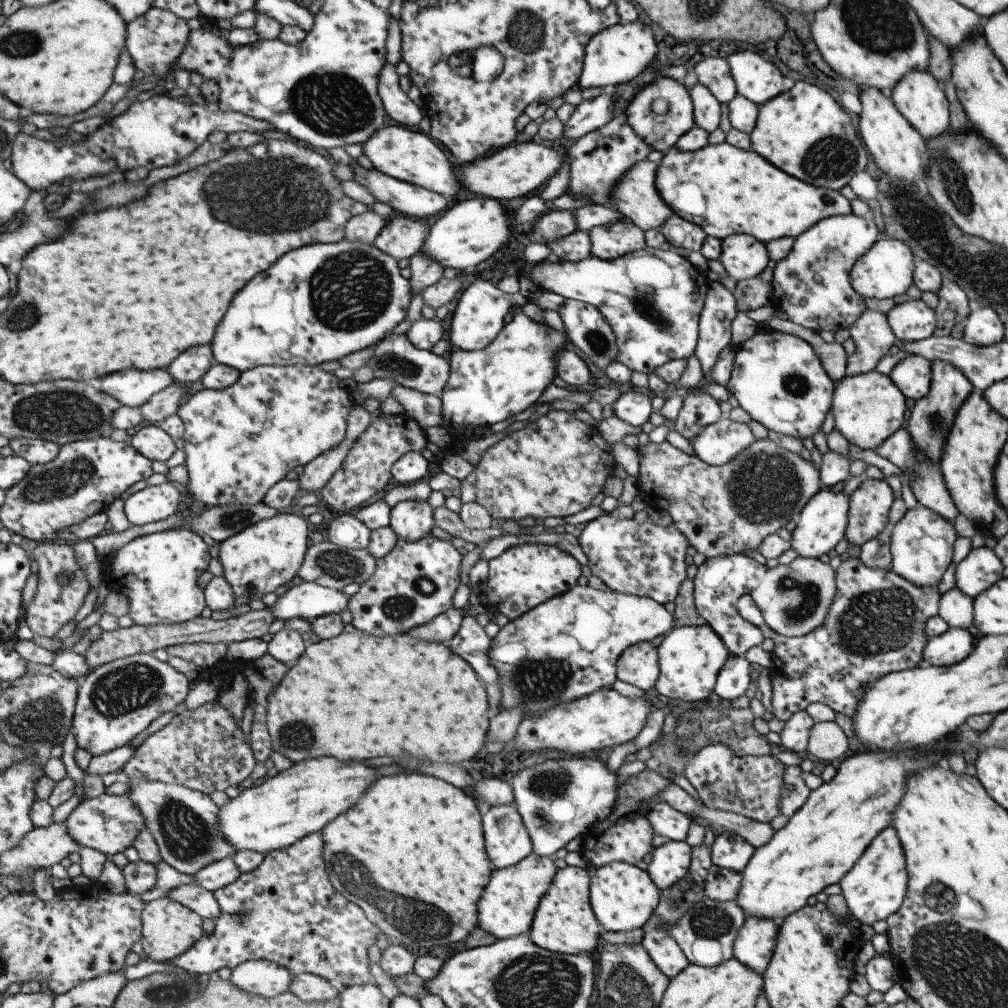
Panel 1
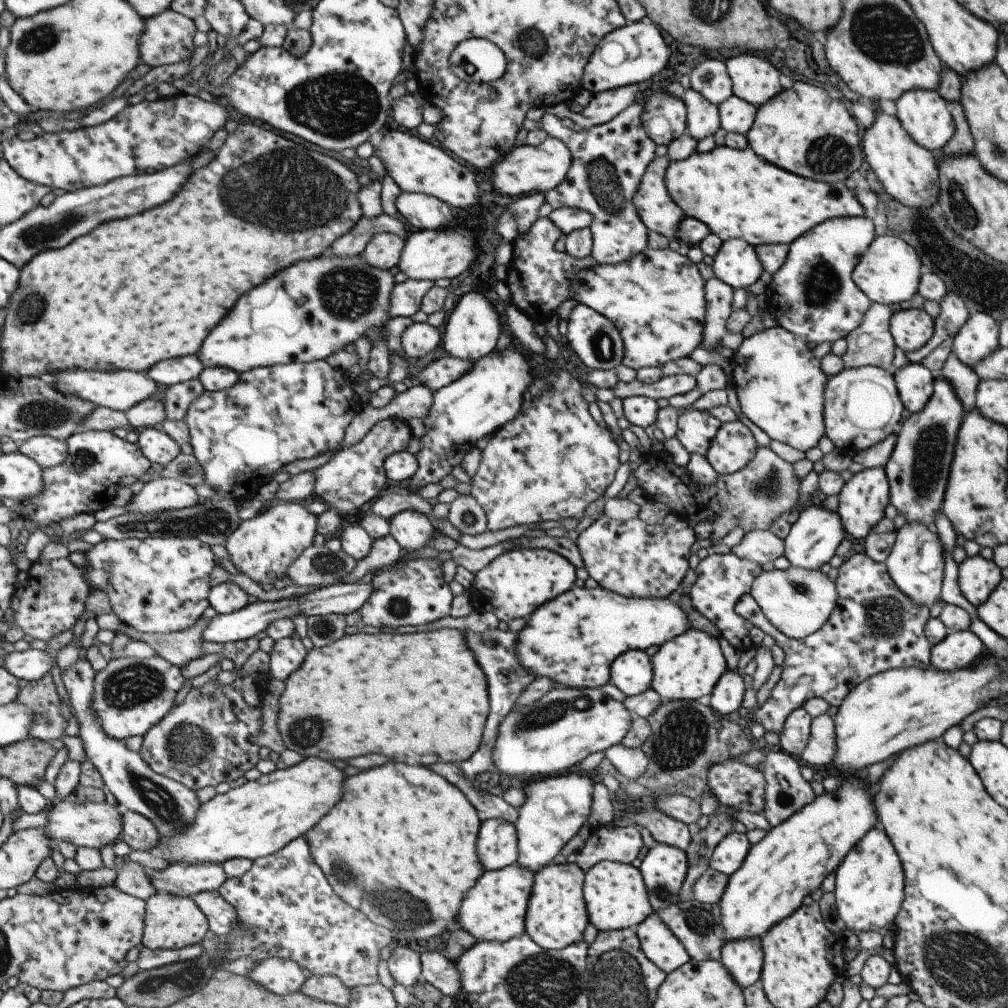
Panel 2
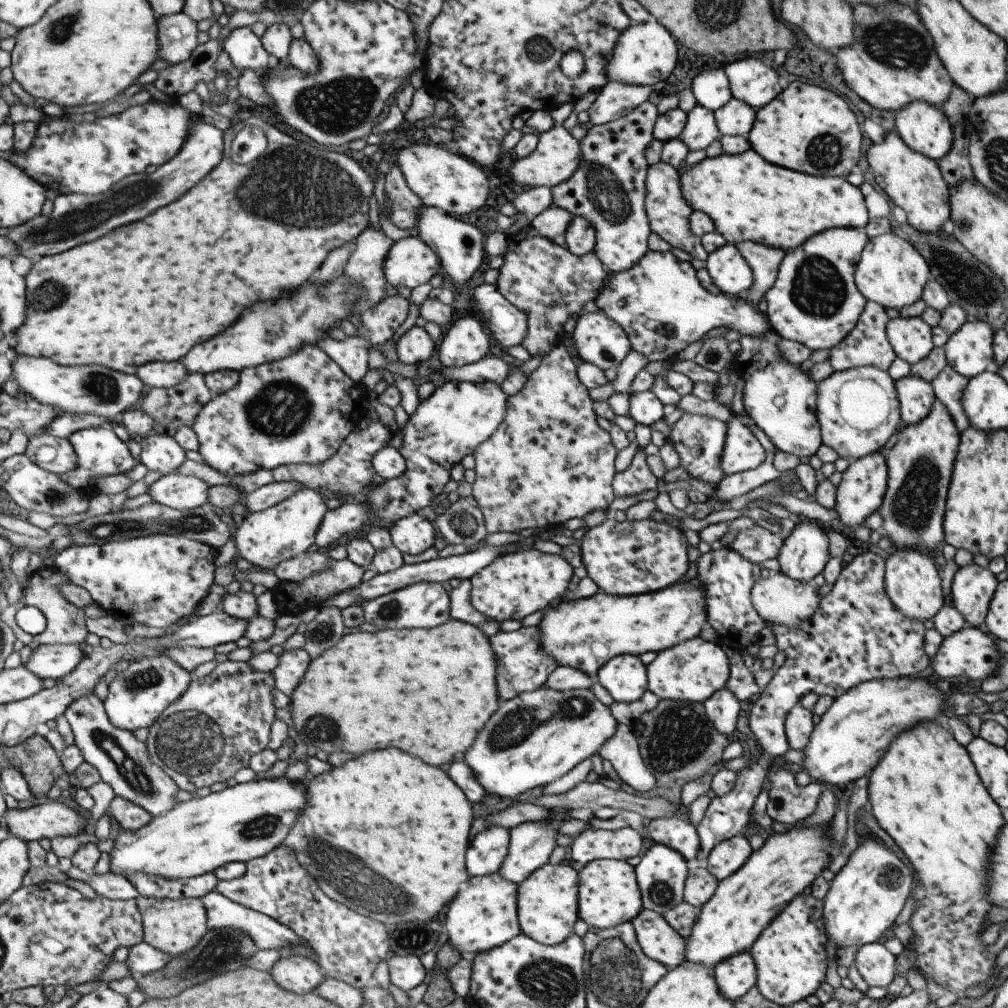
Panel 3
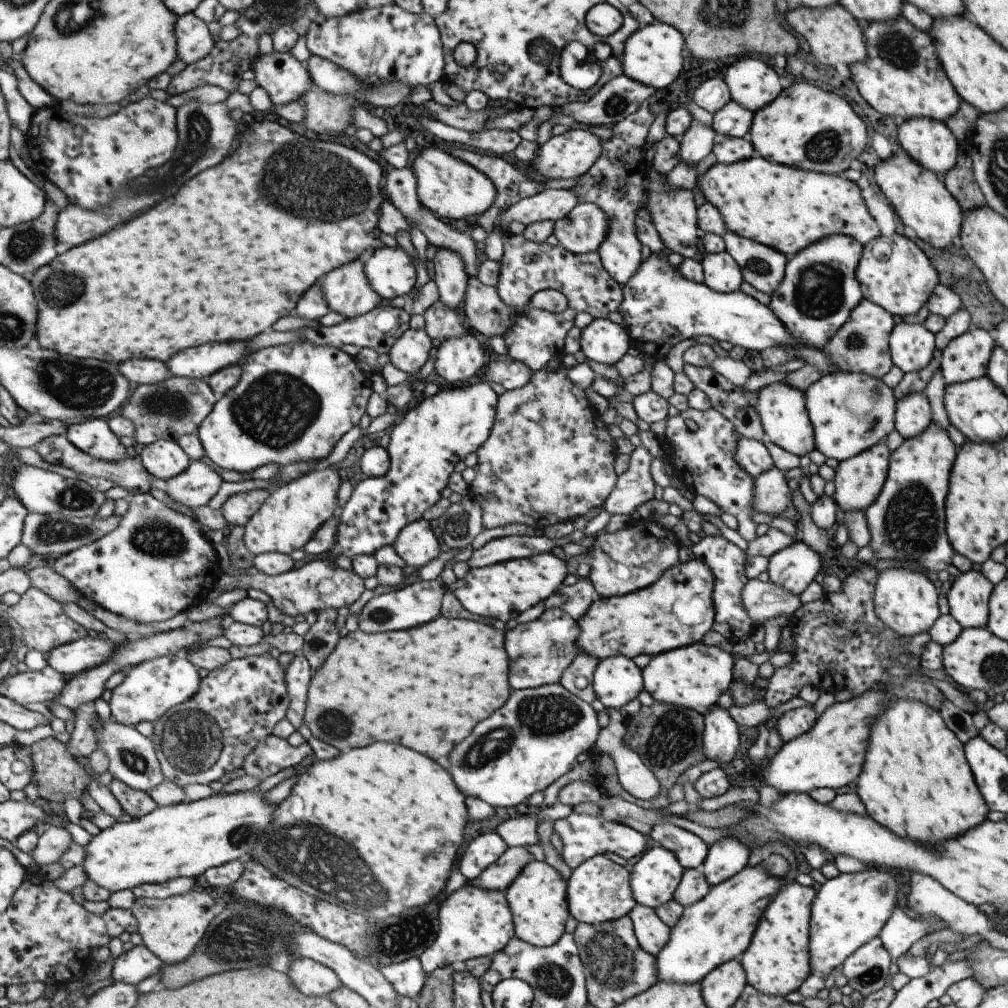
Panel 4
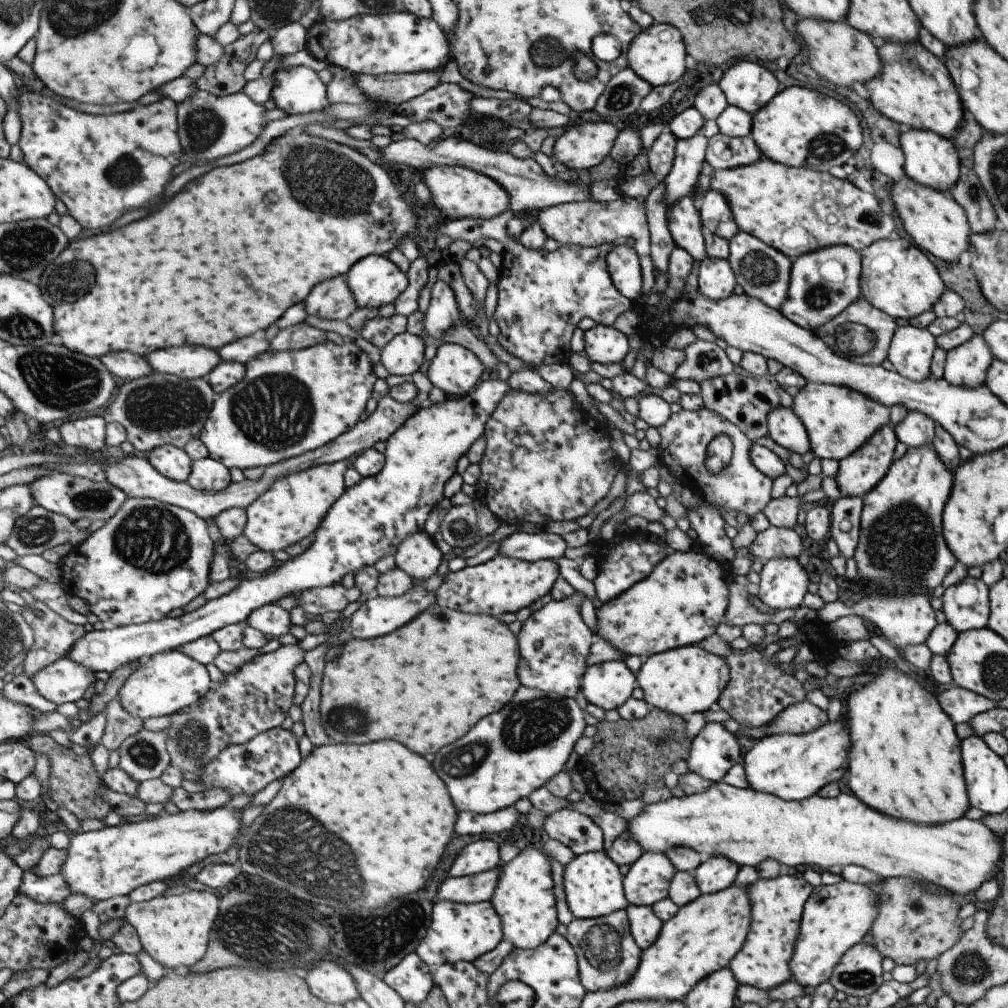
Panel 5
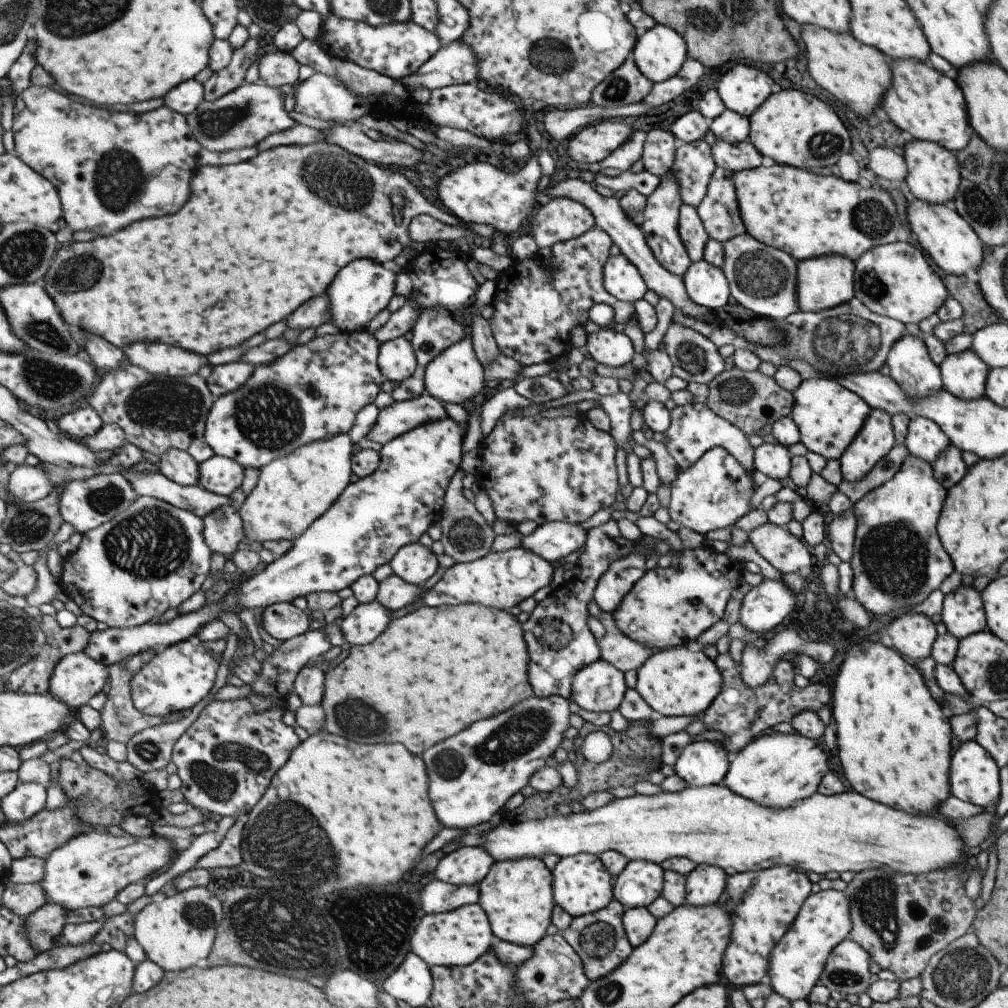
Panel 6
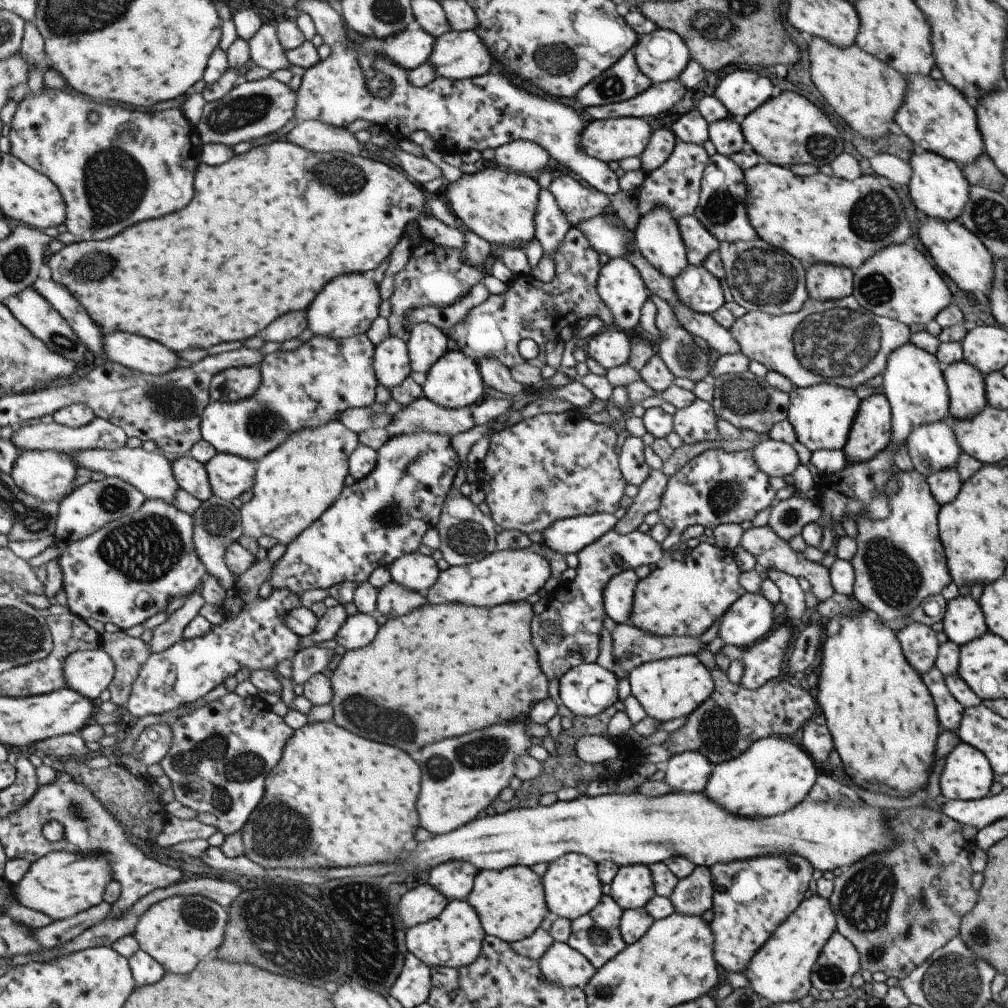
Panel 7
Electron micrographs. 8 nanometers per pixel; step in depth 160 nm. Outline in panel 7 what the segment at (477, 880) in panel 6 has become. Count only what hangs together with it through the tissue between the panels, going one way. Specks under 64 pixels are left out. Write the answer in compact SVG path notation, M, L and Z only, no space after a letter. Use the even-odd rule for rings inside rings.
M451 861L430 871L428 883L450 901L466 901L480 870L471 862Z

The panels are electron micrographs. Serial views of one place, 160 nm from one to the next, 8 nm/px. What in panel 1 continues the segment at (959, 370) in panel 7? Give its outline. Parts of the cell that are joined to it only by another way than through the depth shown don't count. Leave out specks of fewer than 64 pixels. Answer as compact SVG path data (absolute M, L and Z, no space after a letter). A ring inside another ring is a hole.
M991 308L970 311L964 320L962 339L970 345L987 346L1003 340L1004 326Z

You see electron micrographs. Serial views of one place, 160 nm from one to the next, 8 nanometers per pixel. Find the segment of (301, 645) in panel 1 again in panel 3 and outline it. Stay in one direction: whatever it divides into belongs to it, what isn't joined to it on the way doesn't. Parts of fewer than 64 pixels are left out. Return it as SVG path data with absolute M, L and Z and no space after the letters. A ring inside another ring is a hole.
M307 649L287 650L280 654L279 662L273 670L276 688L292 700L294 690L301 684L311 664Z

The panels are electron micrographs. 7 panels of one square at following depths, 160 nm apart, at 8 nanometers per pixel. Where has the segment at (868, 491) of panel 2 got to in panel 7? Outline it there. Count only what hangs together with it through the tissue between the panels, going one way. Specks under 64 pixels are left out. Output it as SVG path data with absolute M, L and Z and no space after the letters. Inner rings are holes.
M881 390L860 400L842 452L846 462L865 462L889 442L890 408Z

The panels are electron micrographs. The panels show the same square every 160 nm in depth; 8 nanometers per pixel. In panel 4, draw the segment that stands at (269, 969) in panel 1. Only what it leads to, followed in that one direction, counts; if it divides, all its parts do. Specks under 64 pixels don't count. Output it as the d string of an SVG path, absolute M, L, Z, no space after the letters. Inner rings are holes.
M291 957L287 974L294 985L310 997L328 996L343 984L330 966L307 957Z

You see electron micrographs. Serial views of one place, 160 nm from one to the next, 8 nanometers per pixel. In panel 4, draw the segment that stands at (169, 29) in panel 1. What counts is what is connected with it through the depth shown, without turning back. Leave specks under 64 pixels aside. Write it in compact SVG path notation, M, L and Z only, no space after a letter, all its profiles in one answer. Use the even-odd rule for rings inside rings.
M195 13L178 16L174 33L177 37L178 56L187 65L205 58L216 42L207 23Z

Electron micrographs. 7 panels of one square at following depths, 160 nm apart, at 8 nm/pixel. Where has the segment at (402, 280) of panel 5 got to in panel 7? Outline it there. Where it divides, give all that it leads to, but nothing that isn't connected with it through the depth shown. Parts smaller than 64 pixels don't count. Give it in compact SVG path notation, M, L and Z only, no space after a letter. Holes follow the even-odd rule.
M343 274L342 277L335 278L307 310L308 329L314 336L327 336L335 340L365 334L379 317L381 300L383 298L379 292L379 284L372 280L371 275Z

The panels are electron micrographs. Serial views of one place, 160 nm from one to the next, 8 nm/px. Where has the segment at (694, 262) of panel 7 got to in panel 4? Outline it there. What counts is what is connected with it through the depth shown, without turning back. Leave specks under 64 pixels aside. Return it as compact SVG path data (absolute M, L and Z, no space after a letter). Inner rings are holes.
M652 166L646 168L645 176L651 182L651 190L649 190L649 196L647 196L646 202L647 210L649 210L649 216L651 216L651 224L653 224L657 231L663 246L671 252L680 254L683 258L691 258L701 262L701 254L697 252L698 226L692 191L663 186L665 184L663 182L663 175L653 171Z

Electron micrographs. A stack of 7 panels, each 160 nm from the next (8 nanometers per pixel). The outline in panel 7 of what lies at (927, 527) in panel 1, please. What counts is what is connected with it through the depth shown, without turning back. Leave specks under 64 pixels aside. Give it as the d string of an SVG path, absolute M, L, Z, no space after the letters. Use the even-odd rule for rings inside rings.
M914 622L895 633L905 661L920 676L927 674L932 667L938 652L936 632L929 626Z

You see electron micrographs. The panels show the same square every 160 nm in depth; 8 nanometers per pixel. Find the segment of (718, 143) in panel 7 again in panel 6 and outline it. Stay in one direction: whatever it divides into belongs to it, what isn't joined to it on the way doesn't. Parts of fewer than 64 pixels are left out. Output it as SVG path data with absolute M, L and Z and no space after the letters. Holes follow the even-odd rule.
M724 109L717 118L709 122L708 130L717 140L723 140L725 144L737 144L748 139L748 120Z

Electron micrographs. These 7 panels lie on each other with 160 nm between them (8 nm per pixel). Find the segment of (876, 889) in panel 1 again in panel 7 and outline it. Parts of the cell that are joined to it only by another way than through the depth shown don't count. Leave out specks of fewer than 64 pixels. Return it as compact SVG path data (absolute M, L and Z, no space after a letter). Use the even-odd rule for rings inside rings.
M813 895L799 902L799 906L771 932L767 941L747 962L743 976L747 978L750 990L759 996L761 1002L769 1005L801 1000L811 988L811 966L834 931L835 914L827 899Z

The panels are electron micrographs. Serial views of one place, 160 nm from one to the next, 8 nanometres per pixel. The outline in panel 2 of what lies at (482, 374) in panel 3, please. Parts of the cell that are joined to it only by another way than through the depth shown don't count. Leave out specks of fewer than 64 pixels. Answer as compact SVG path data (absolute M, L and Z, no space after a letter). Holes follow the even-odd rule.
M445 356L431 361L426 367L417 368L415 364L408 364L410 383L419 383L428 386L433 392L441 390L455 382L461 375L472 369L473 362L469 359Z

